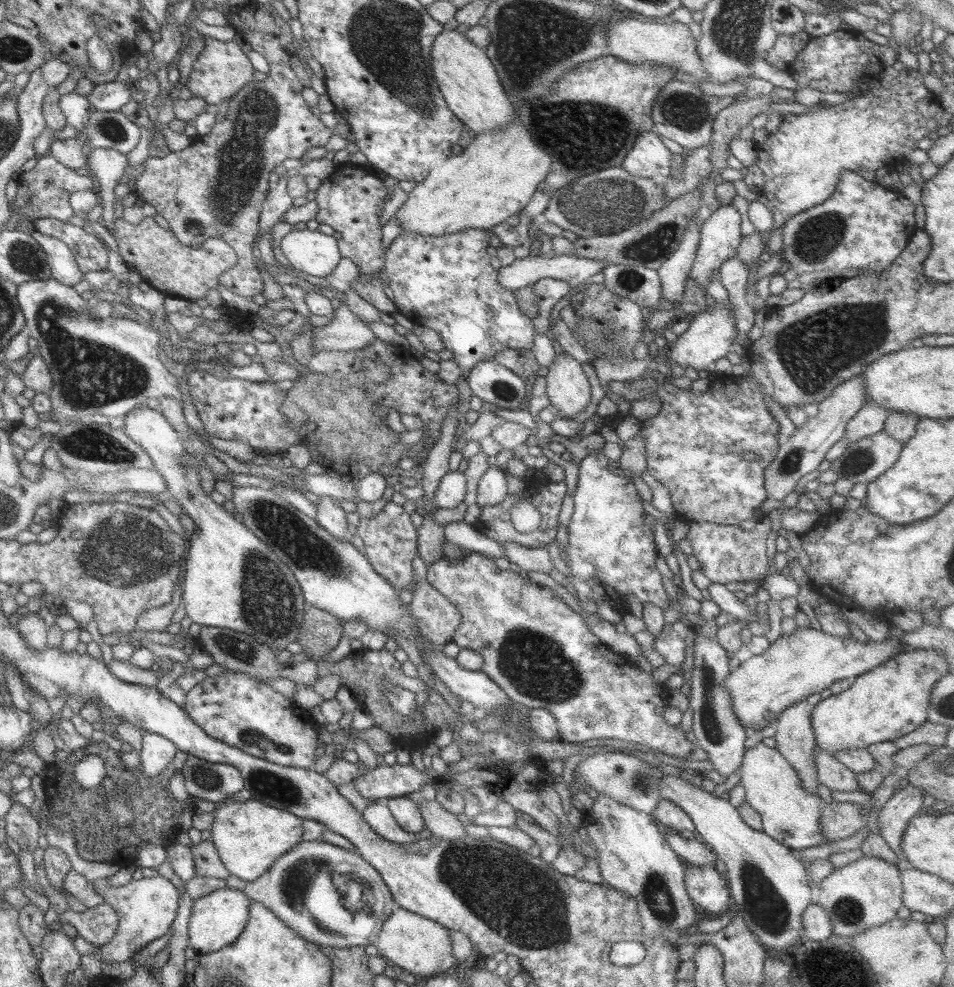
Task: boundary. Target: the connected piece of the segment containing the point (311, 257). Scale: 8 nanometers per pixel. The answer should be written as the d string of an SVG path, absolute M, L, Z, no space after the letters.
M308 229L285 234L279 242L279 248L293 270L317 278L325 279L331 275L340 258L332 235Z

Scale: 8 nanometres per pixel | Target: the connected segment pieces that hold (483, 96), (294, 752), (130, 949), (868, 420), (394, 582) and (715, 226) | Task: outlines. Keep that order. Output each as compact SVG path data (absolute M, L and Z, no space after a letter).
M442 30L433 39L430 67L447 108L471 134L497 131L514 120L514 106L505 96L489 57L461 33Z
M223 672L193 685L179 708L207 736L254 758L301 769L310 769L316 762L318 725L308 710L297 707L267 682L257 682L243 673Z
M161 876L131 879L121 887L109 885L106 881L94 883L94 891L103 899L103 903L116 912L118 923L113 936L99 949L101 962L117 964L135 956L148 942L167 934L178 908L177 888Z
M865 400L858 412L845 425L844 439L847 443L857 442L866 436L881 432L887 415L887 410L871 400Z
M388 502L377 515L372 517L359 516L356 527L357 536L361 538L364 547L364 556L371 568L383 576L388 583L398 591L410 588L412 579L412 560L417 556L416 537L419 536L415 526L411 523L408 513L401 505Z
M731 203L718 207L712 212L711 216L707 218L700 225L700 239L696 248L693 264L690 266L688 273L689 281L697 283L697 287L701 287L705 292L705 287L709 283L709 279L717 278L719 267L723 262L736 256L736 248L741 240L741 233L739 233L740 215L736 208Z

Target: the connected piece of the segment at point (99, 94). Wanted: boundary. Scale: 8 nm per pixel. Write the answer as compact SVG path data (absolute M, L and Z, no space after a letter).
M113 81L95 84L86 97L95 111L111 112L119 111L129 102L130 96L131 92L125 82Z

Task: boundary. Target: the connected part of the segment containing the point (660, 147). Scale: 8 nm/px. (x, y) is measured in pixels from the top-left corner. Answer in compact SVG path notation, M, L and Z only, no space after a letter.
M652 130L645 131L637 134L619 167L631 176L647 178L659 185L670 176L671 156L671 152Z

